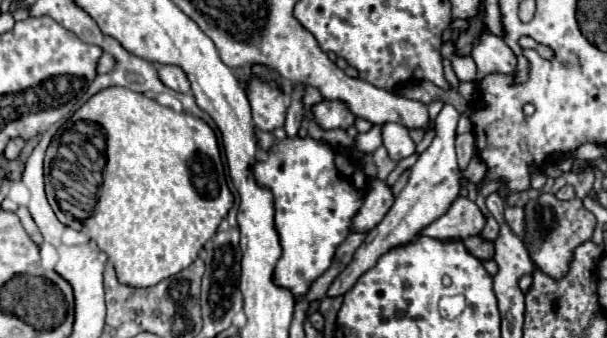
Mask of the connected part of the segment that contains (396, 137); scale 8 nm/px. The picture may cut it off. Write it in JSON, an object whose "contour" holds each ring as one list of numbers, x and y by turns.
{"contour":[[385,123,381,127,383,147,387,149,393,161,401,161,415,152,415,143,409,137,409,131,399,123]]}

